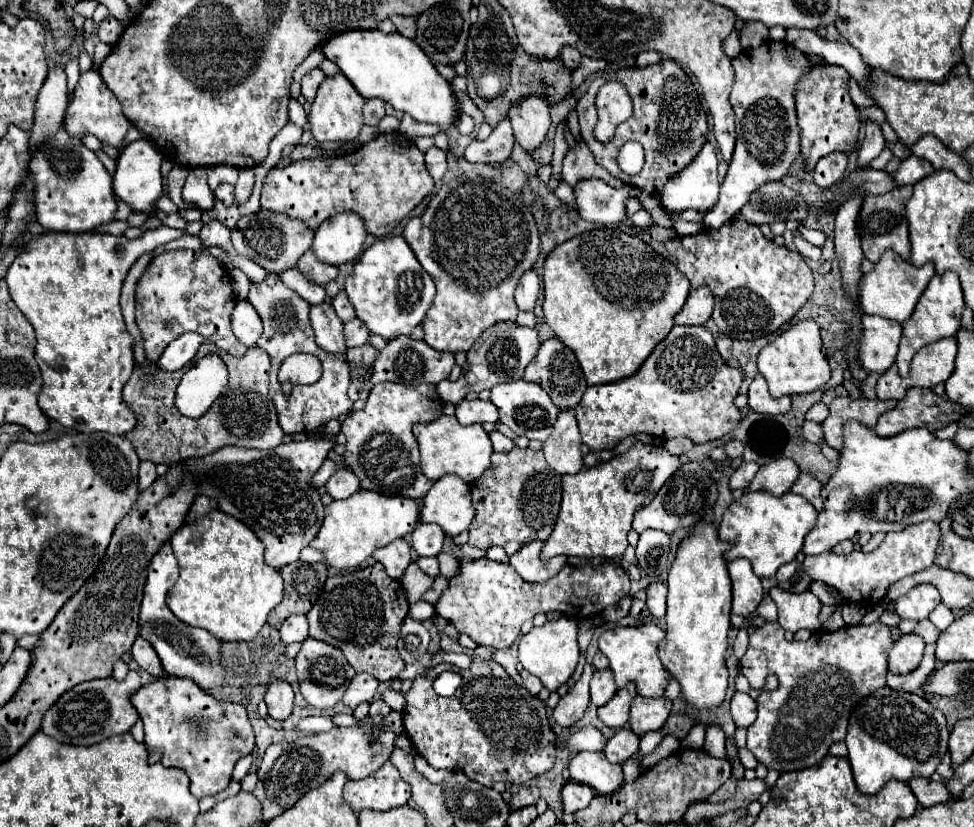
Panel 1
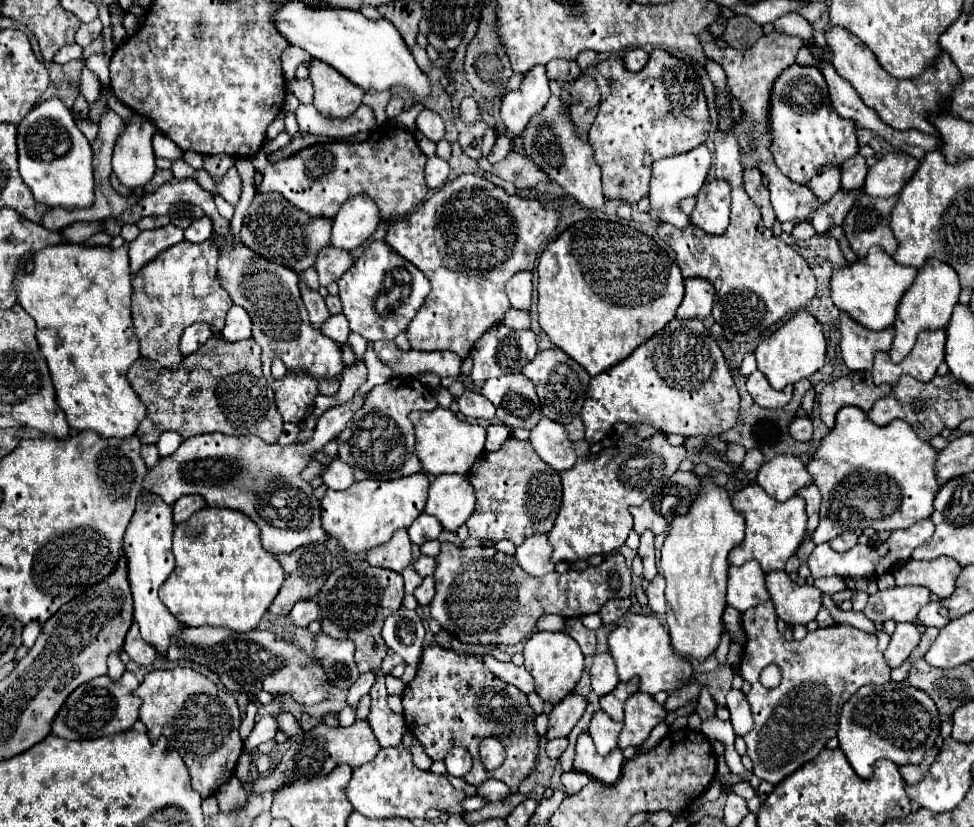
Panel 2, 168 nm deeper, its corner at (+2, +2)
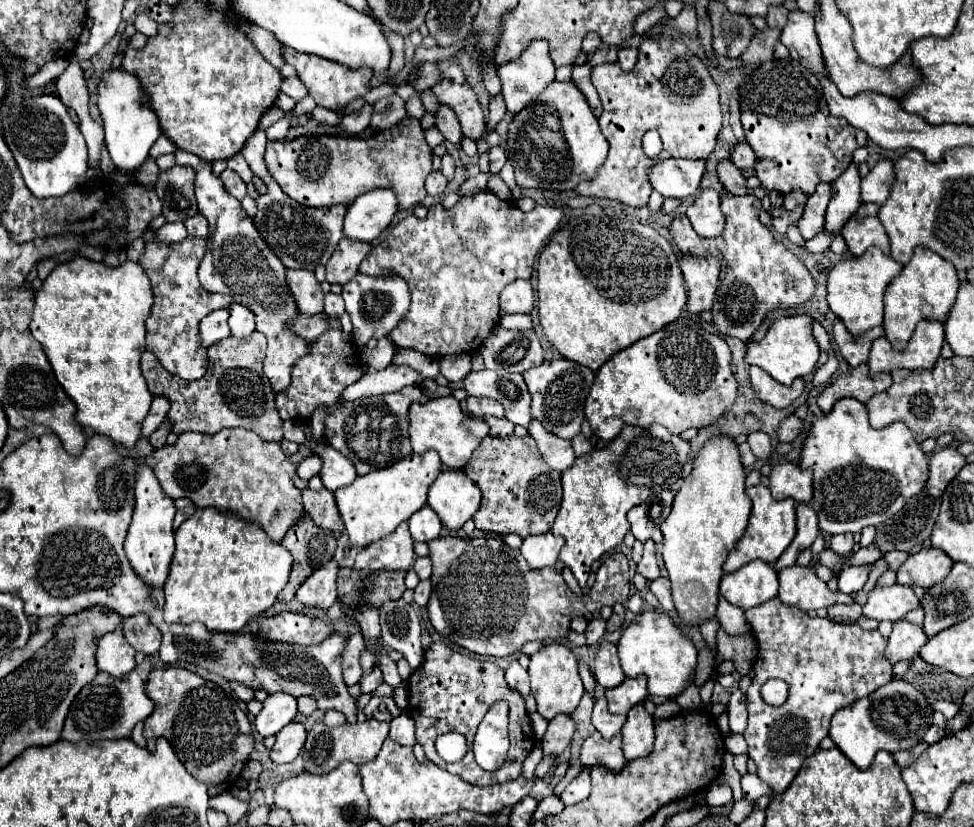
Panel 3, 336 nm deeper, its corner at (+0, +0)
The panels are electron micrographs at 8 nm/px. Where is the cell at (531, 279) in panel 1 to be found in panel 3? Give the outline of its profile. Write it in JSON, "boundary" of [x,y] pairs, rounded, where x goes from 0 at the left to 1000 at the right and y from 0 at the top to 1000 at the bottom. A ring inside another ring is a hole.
{"boundary":[[[531,337],[514,354],[514,378],[545,378],[549,366],[545,340]]]}

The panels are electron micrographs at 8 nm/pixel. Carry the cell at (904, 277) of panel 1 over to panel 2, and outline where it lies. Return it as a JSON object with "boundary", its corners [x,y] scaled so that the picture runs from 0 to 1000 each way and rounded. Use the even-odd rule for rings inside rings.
{"boundary":[[[898,296],[896,301],[892,301],[892,306],[886,313],[880,313],[878,318],[872,318],[855,328],[853,364],[863,376],[872,378],[888,398],[905,400],[917,393],[921,381],[921,369],[927,354],[935,347],[935,340],[939,337],[939,333],[941,333],[941,325],[919,318],[915,308],[911,308],[905,299]]]}

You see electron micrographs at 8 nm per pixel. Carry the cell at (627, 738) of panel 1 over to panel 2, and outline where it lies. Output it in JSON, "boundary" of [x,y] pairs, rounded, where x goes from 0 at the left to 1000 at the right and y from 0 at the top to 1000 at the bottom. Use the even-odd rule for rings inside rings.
{"boundary":[[[613,860],[607,867],[607,877],[605,877],[605,886],[607,886],[609,896],[611,896],[613,911],[621,913],[627,906],[631,906],[638,881],[640,881],[640,872],[631,872],[625,865],[621,865],[619,860]]]}

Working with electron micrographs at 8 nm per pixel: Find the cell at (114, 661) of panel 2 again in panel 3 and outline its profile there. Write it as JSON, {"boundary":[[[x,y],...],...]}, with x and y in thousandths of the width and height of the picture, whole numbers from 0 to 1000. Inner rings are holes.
{"boundary":[[[118,761],[116,765],[104,770],[104,775],[100,778],[98,794],[102,811],[116,819],[126,819],[139,809],[139,787],[128,775],[124,761]]]}

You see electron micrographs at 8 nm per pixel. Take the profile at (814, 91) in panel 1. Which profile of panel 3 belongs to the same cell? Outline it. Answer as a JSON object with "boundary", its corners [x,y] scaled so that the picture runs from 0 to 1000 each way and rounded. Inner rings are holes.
{"boundary":[[[816,71],[771,81],[761,100],[761,149],[765,166],[779,195],[775,200],[783,226],[808,233],[822,229],[833,236],[839,221],[855,221],[876,195],[876,183],[888,178],[890,161],[874,154],[868,144],[853,141],[841,96]]]}

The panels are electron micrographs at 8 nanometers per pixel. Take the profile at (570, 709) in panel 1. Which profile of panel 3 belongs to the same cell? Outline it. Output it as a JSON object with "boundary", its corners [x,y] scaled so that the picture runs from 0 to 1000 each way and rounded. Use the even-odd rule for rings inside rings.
{"boundary":[[[572,865],[570,869],[564,872],[564,879],[562,879],[562,886],[555,896],[557,901],[557,911],[560,913],[566,913],[570,911],[572,915],[580,911],[580,906],[584,903],[584,896],[590,886],[590,872],[586,865]]]}

